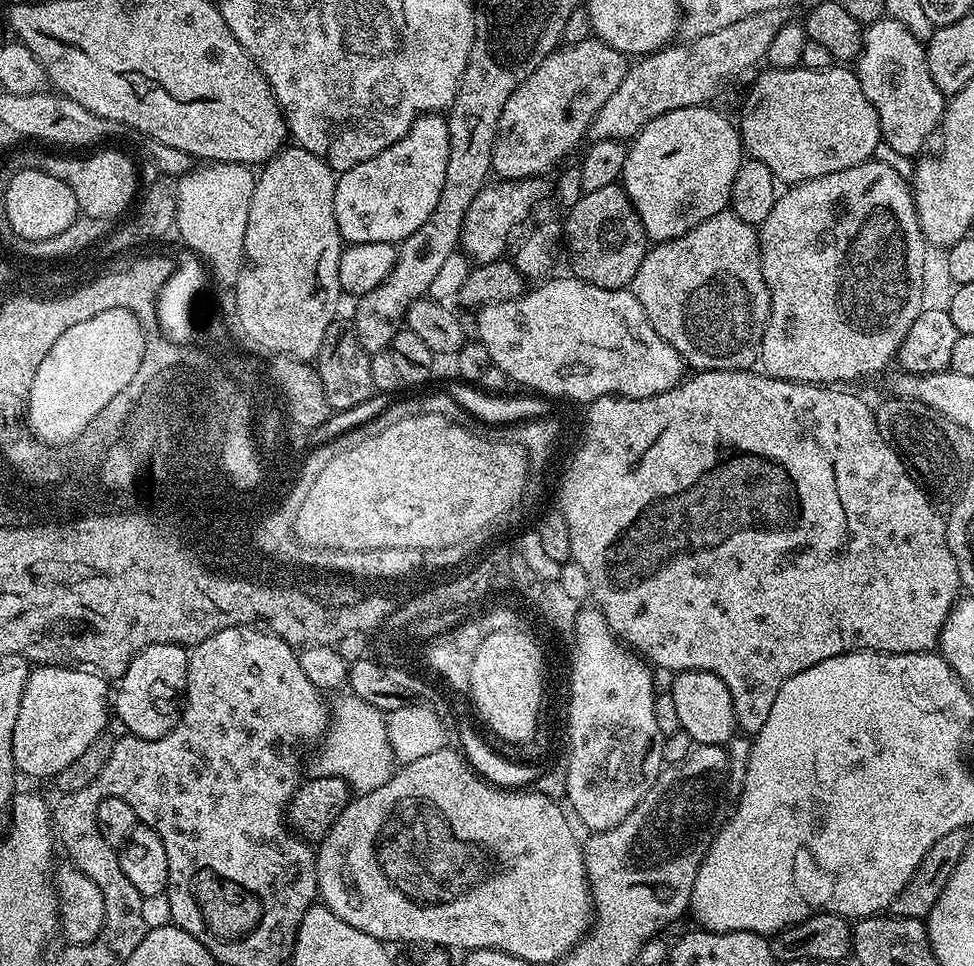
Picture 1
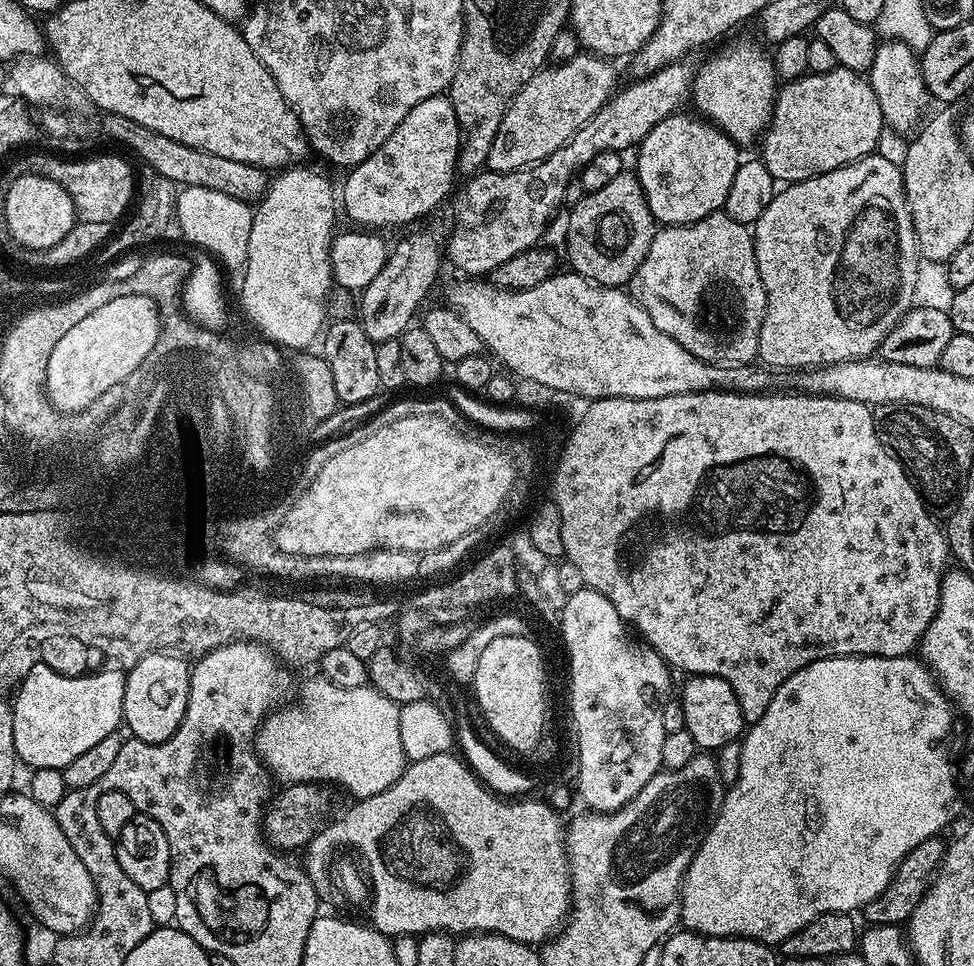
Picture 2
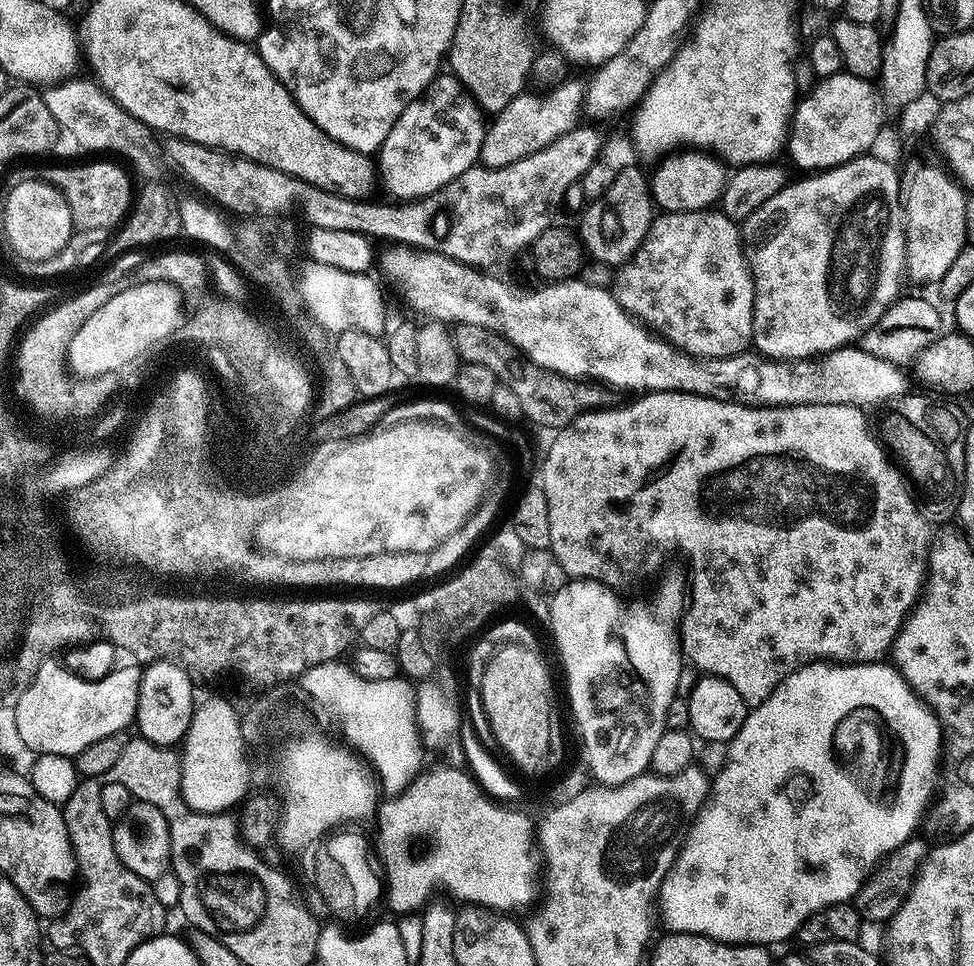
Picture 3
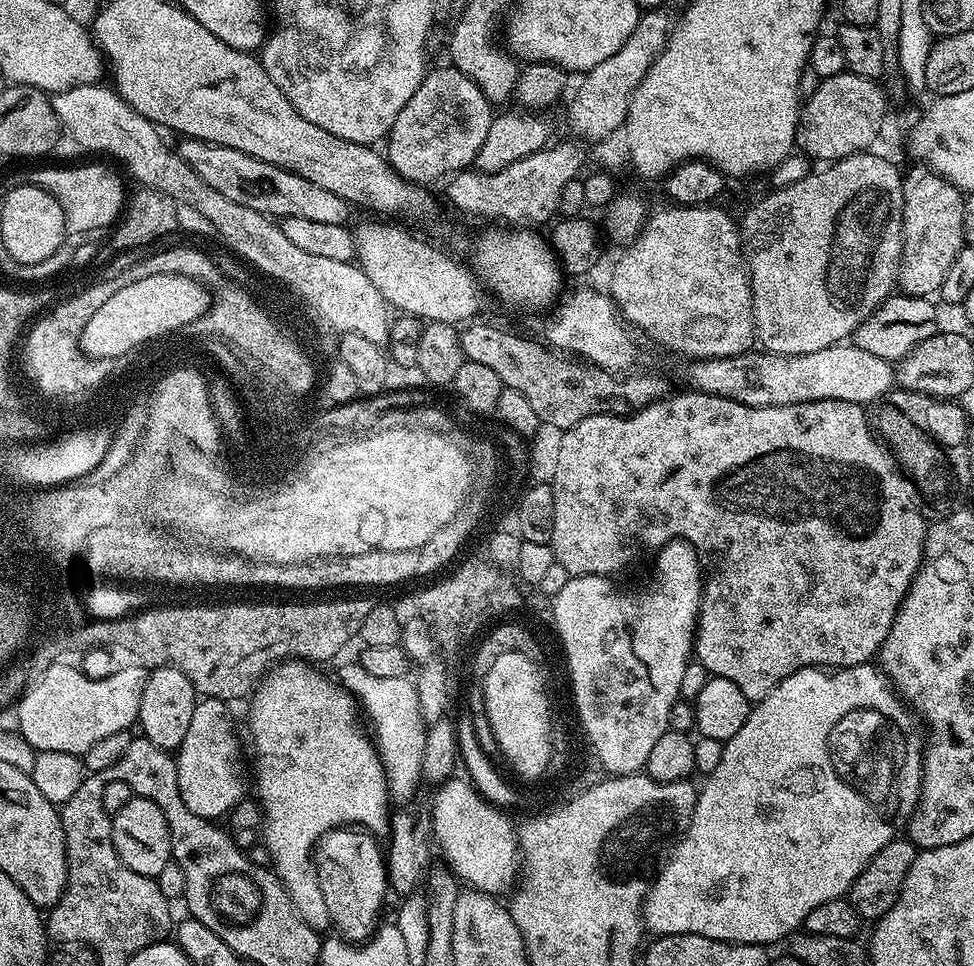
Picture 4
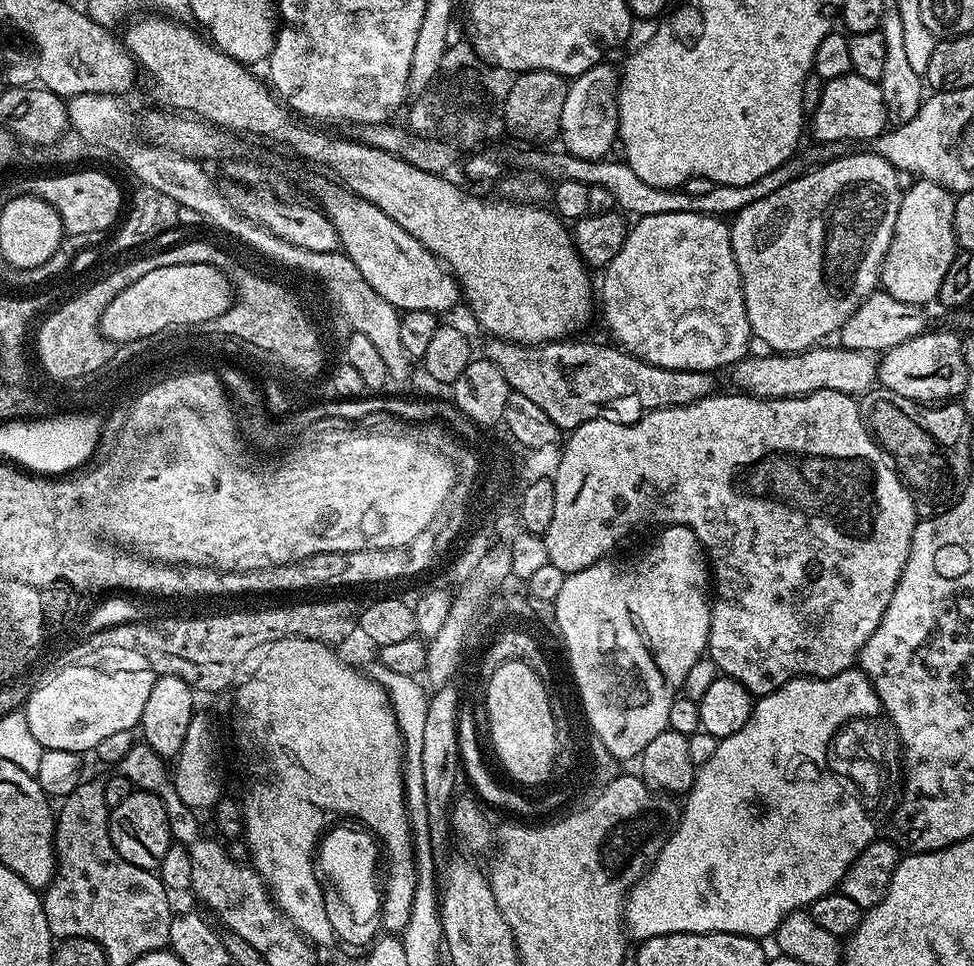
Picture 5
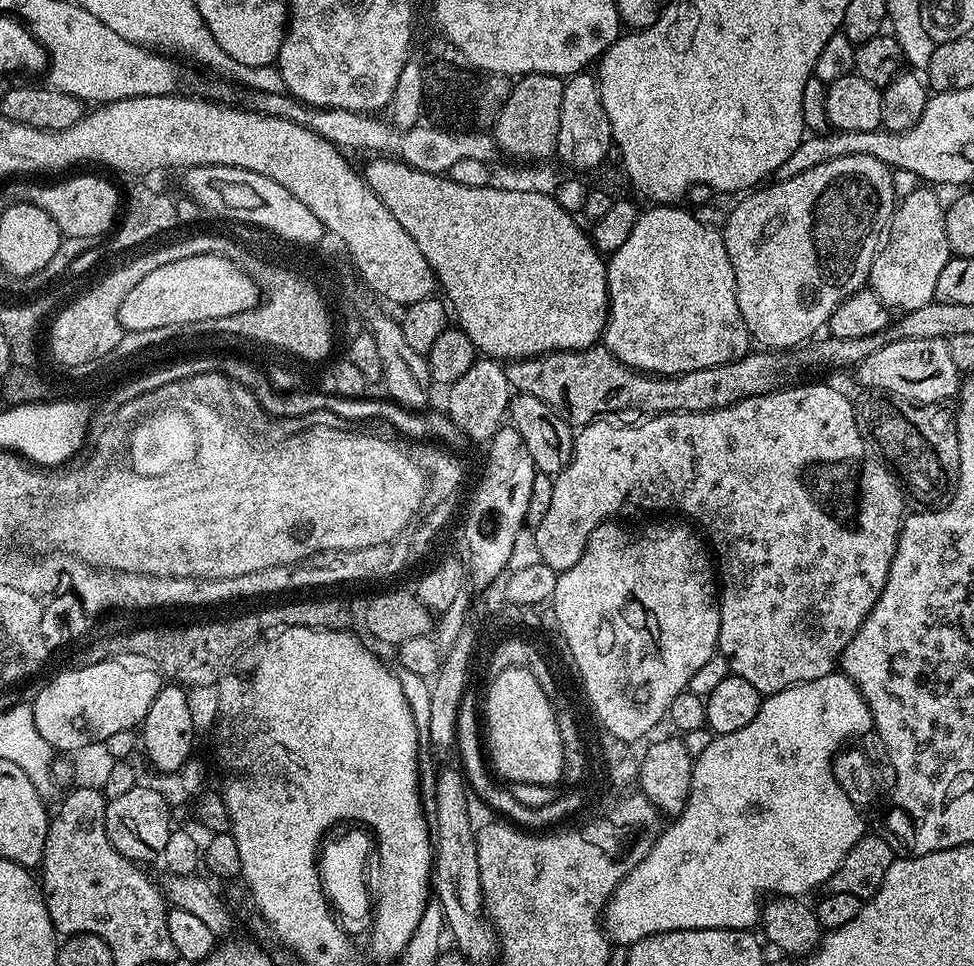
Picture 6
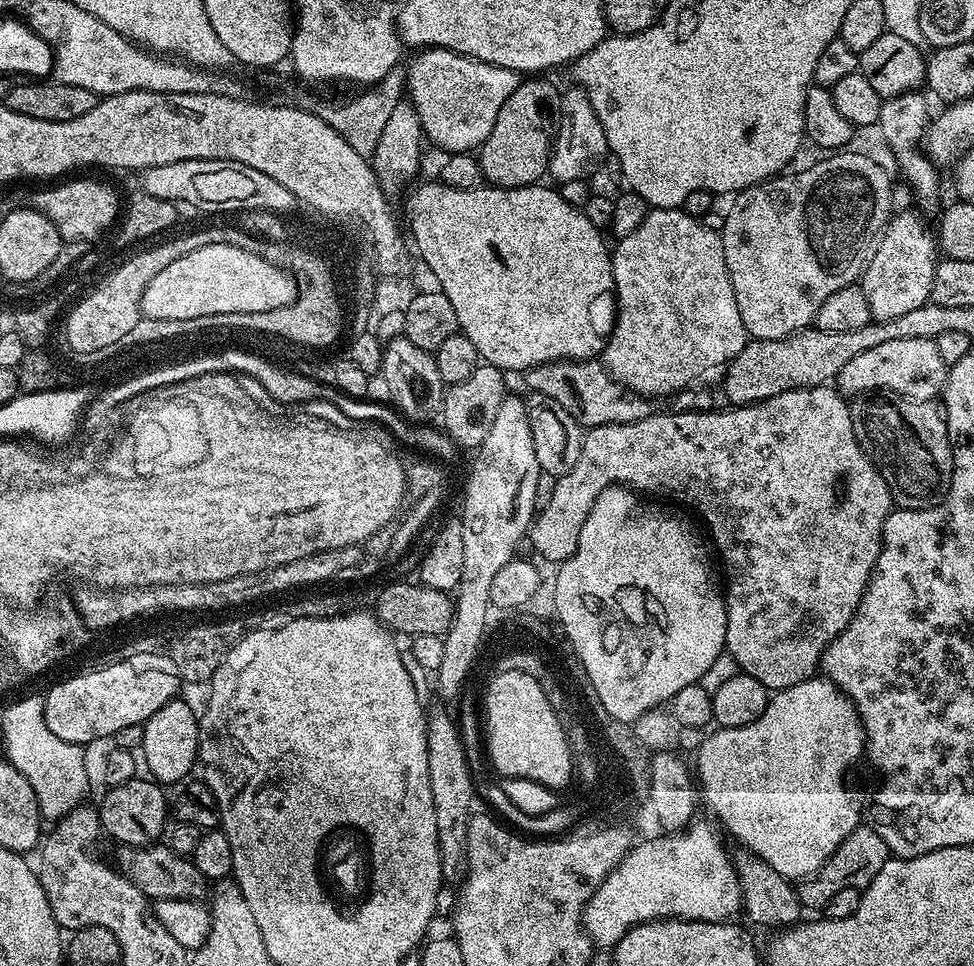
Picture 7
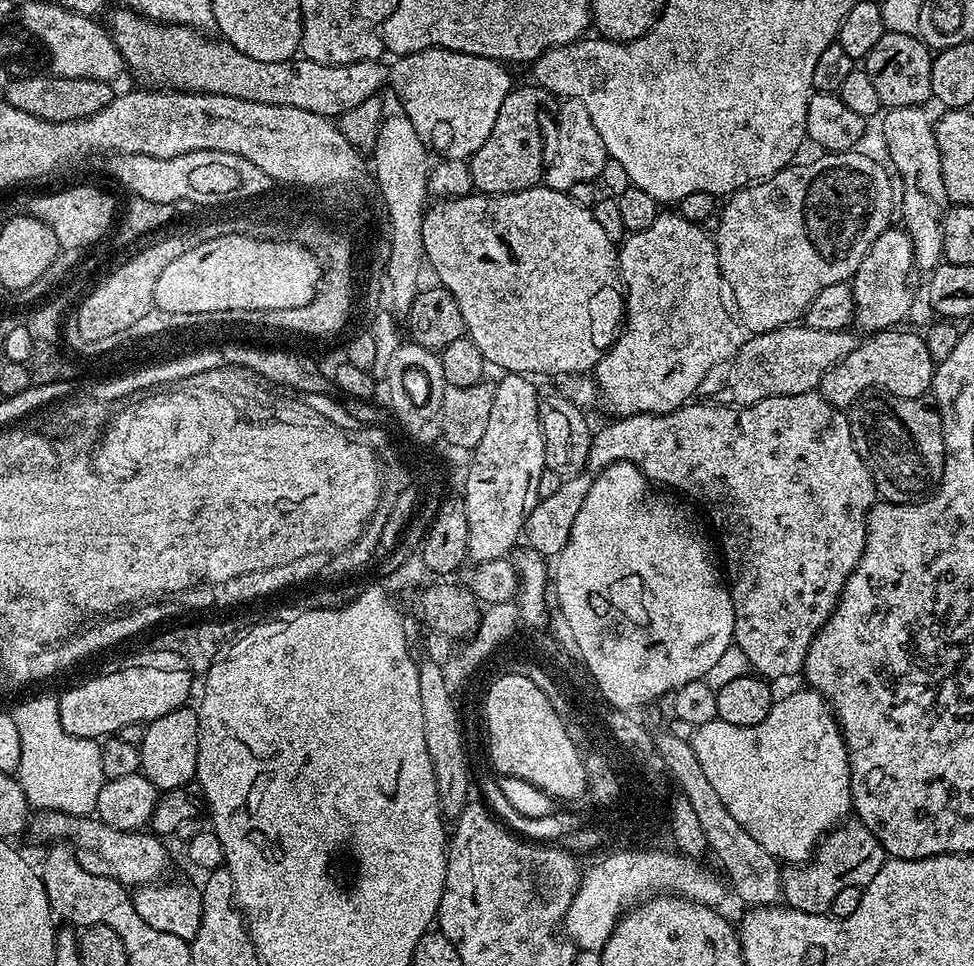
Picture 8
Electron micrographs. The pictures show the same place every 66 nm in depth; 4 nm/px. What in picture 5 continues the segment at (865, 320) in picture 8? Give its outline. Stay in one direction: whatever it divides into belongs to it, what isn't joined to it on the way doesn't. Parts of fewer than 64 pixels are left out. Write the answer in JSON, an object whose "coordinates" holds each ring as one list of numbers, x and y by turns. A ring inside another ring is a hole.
{"coordinates":[[917,179,903,189,898,206,898,222,894,222,894,238,882,262,879,287,898,302,928,306,942,290,942,278,954,262,958,245,954,234,956,196,932,181]]}

